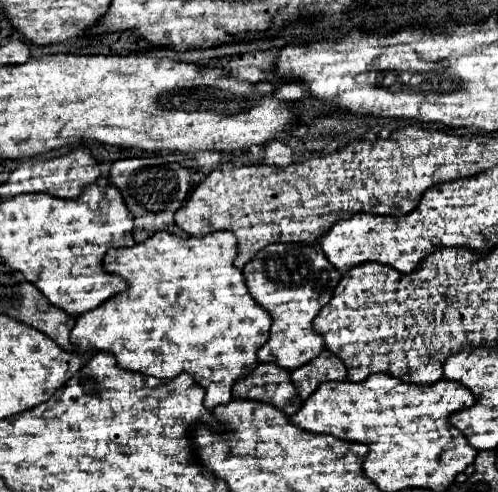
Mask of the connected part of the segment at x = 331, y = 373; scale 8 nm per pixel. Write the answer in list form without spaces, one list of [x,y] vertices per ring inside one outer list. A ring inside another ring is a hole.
[[[323,351],[317,359],[313,359],[311,363],[303,365],[301,369],[295,371],[297,375],[293,377],[295,383],[299,383],[295,389],[299,393],[299,397],[305,401],[321,383],[325,381],[345,381],[347,379],[347,369],[343,365],[343,361],[331,353],[331,351]]]

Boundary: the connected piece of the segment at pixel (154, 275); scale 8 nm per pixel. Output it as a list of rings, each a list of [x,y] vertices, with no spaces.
[[[159,231],[133,247],[109,249],[105,269],[123,277],[129,289],[111,297],[91,313],[81,315],[71,331],[71,343],[79,347],[79,353],[91,349],[113,353],[121,369],[139,371],[143,375],[173,379],[179,373],[189,373],[205,389],[207,409],[229,403],[233,385],[255,367],[257,351],[267,343],[271,329],[271,317],[249,295],[241,269],[233,265],[235,257],[237,237],[229,231],[189,239]]]

